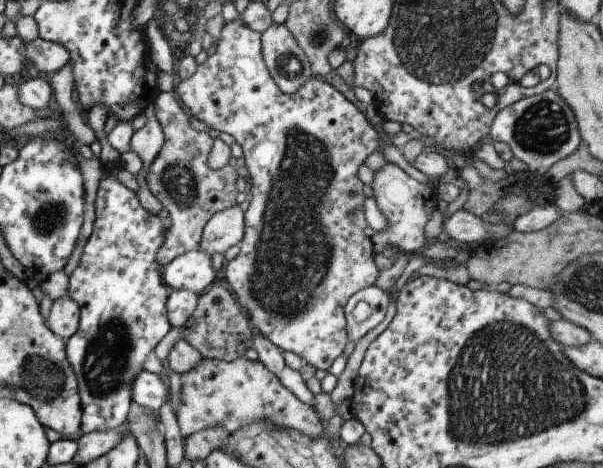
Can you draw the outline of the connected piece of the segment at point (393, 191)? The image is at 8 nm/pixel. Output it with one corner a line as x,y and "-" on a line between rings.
387,162
373,173
373,180
369,185
374,193
373,201
381,215
387,219
387,229
374,232
369,237
374,253
380,253
385,247
398,249
399,253
418,253
424,244
425,223
427,223
427,203
425,203
425,183
417,182
406,175
397,165

